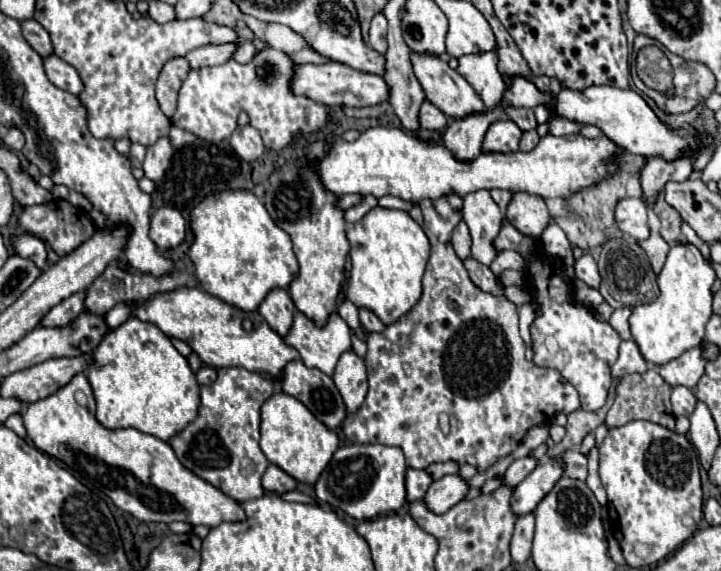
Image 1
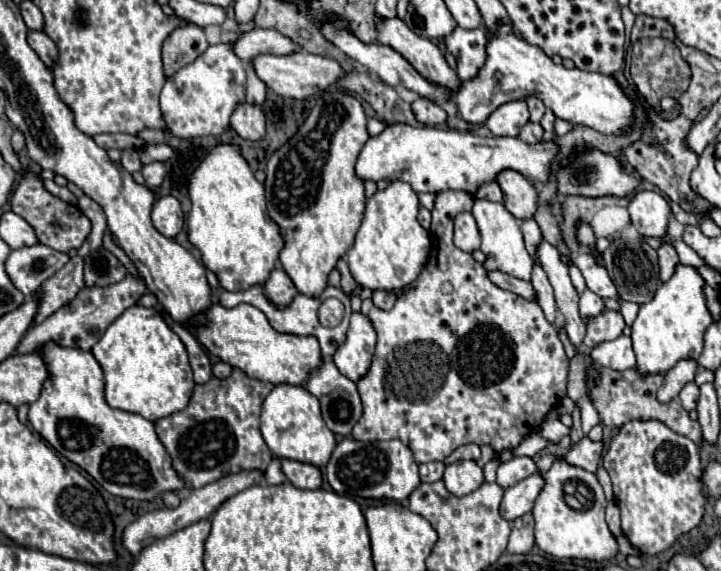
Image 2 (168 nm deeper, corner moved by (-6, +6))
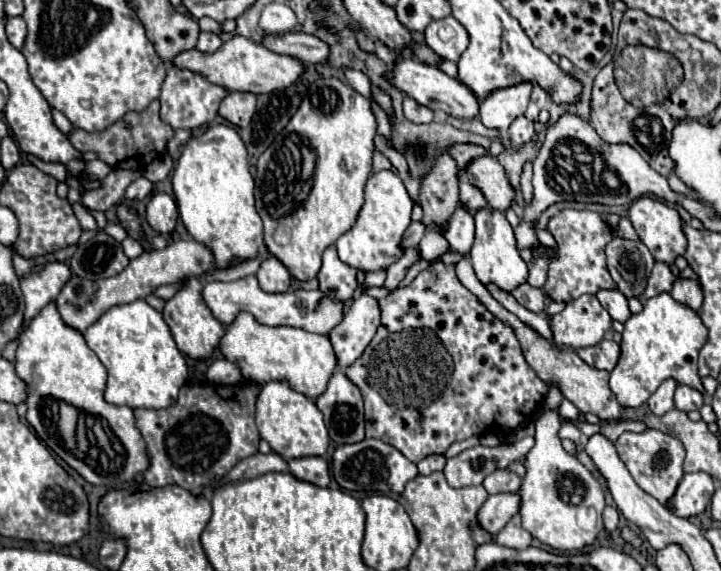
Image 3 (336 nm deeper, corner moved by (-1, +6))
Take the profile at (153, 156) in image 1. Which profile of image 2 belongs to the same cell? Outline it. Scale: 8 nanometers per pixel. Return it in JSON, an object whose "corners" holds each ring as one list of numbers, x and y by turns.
{"corners":[[150,162,150,164,144,164,142,168,142,174,146,178,146,186,148,188,158,188,164,180,164,174,166,174,166,164,164,162]]}

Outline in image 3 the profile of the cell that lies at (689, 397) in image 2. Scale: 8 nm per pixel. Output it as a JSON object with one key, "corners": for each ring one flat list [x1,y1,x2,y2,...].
{"corners":[[677,386,675,390,675,408,689,412,689,410,699,410,703,406,705,398,699,390,693,390,691,386]]}

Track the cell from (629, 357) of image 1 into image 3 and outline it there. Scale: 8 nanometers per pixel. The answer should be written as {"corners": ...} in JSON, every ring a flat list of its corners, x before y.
{"corners":[[601,340,597,346,591,346,591,348,581,348,577,350,579,358,583,362,587,362,589,366,597,368,597,370,607,370,611,372,613,366,617,364,619,360,619,354,621,354,621,348,617,342,613,340]]}

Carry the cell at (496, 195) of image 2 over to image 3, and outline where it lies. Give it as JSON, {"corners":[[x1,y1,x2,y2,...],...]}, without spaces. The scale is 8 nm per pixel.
{"corners":[[461,176,459,188,461,188,461,204,463,204,469,212,477,212,477,210,481,210,481,208,487,204,485,198,483,198,483,194,481,194,475,186,471,186,471,184,465,180,465,176]]}

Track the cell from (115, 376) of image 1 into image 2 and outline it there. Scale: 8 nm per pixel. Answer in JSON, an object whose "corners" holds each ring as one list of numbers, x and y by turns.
{"corners":[[132,306,116,318,92,348,104,372,104,396,110,408,134,412,150,422,184,410,196,386,182,340,162,320,156,308]]}

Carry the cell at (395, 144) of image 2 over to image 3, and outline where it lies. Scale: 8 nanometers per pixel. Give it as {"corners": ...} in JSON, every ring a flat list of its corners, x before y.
{"corners":[[459,144,459,146,453,146,449,148,449,154,455,158,457,166,459,166,459,174,465,172,467,164,473,160,473,158,479,158,483,154,487,154,485,148,481,146,475,146,475,144]]}

